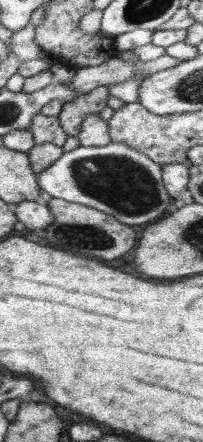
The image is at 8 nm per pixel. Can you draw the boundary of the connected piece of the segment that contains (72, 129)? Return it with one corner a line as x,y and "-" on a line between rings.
108,87
94,88
91,96
76,98
72,102
63,102
62,112
58,114
59,122
68,136
79,136
80,125
84,123
84,117
90,114
100,114
106,107
106,97
110,95

